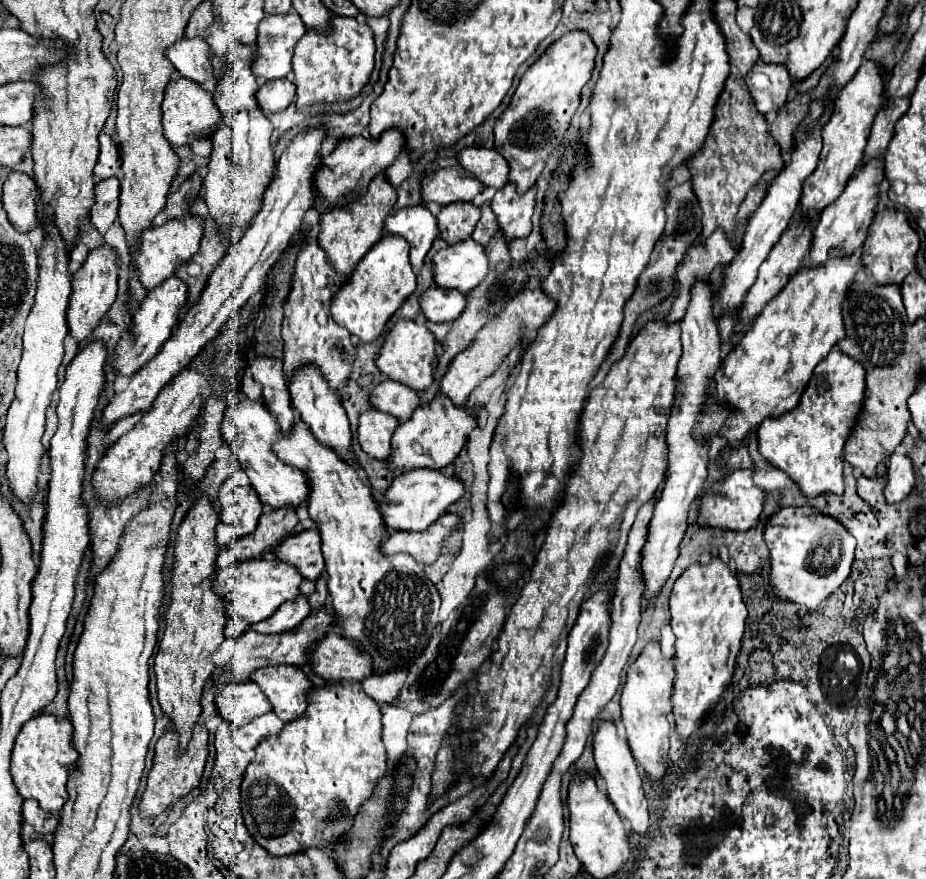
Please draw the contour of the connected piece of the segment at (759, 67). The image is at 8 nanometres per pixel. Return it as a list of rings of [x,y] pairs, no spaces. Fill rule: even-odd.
[[[760,60],[746,74],[746,82],[758,112],[766,116],[776,114],[786,104],[792,86],[792,78],[786,74],[784,66],[768,66]]]

